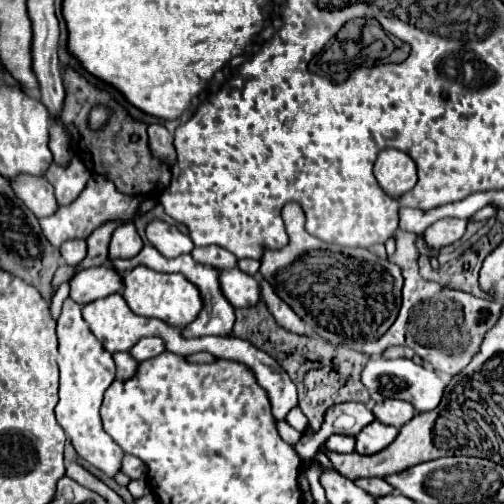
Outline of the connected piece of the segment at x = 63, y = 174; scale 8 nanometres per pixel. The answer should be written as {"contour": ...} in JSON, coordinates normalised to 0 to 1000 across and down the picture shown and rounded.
{"contour":[[[143,319],[131,335],[123,335],[123,331],[103,323],[103,331],[91,343],[91,355],[103,363],[115,403],[119,407],[135,407],[171,371],[171,359],[179,355],[179,347],[183,343],[171,339],[159,319]]]}

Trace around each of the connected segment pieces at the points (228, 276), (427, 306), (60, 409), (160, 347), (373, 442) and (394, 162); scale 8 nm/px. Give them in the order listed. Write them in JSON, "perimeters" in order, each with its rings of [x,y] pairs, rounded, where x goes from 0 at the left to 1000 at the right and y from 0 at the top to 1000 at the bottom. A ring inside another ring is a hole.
{"perimeters":[[[[476,534],[440,538],[437,542],[437,569],[440,569],[444,589],[464,609],[504,609],[516,593],[512,558]]],[[[790,454],[782,462],[782,470],[786,470],[786,502],[774,506],[770,514],[778,522],[786,522],[802,546],[798,609],[794,609],[794,621],[790,621],[790,633],[782,637],[782,645],[750,677],[722,681],[718,696],[738,708],[754,708],[770,688],[782,688],[782,685],[813,688],[837,712],[857,716],[865,736],[905,744],[937,716],[937,708],[952,692],[952,681],[960,677],[960,665],[988,641],[988,633],[996,625],[996,601],[976,597],[976,593],[948,593],[933,581],[881,573],[869,562],[841,558],[829,546],[829,510],[833,510],[829,490],[825,490],[829,466]],[[837,669],[841,669],[841,677],[833,677]]],[[[131,593],[123,605],[123,621],[115,629],[119,796],[111,804],[111,831],[139,867],[151,899],[190,931],[206,935],[214,946],[226,946],[242,931],[246,895],[238,895],[238,883],[226,871],[218,871],[218,863],[202,851],[202,831],[194,815],[202,804],[206,776],[230,748],[230,728],[222,704],[198,685],[198,677],[175,653],[159,613],[163,609],[155,601]]],[[[286,669],[278,673],[262,692],[258,692],[258,704],[270,712],[270,716],[290,716],[298,708],[310,708],[325,696],[325,677],[321,673],[310,673],[310,669]]],[[[738,835],[734,843],[726,843],[710,867],[706,867],[706,899],[714,903],[742,903],[758,891],[766,891],[790,863],[786,847],[762,843],[754,835]]],[[[762,296],[742,327],[750,367],[782,395],[802,387],[825,363],[825,327],[790,296]]]]}

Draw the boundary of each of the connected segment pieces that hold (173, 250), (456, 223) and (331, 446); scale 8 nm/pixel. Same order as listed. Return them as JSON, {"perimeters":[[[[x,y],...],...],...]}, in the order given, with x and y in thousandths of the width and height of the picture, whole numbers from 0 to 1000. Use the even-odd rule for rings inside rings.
{"perimeters":[[[[302,438],[290,450],[290,466],[298,486],[306,486],[325,510],[357,510],[381,502],[385,494],[385,482],[373,474],[373,466],[325,438]]],[[[877,435],[841,458],[841,478],[857,494],[877,494],[909,478],[925,462],[929,438],[921,435]]],[[[655,863],[647,871],[643,887],[651,895],[663,895],[663,899],[698,899],[702,895],[702,867],[690,867],[690,863]]]]}

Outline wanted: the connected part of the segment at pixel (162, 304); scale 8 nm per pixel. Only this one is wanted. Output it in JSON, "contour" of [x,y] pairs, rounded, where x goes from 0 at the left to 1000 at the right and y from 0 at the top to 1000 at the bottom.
{"contour":[[[266,530],[258,542],[246,546],[246,577],[242,589],[250,593],[254,609],[282,629],[310,629],[321,633],[325,641],[365,653],[373,641],[381,641],[381,633],[389,633],[389,625],[401,613],[401,593],[397,593],[397,577],[389,565],[381,565],[365,546],[353,542],[313,542],[302,538],[294,530]]]}

